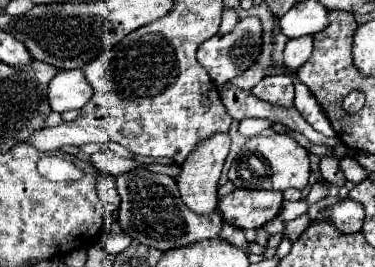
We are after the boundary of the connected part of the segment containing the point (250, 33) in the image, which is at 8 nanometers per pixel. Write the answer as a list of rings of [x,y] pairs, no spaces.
[[[248,16],[240,20],[232,32],[216,34],[206,42],[202,42],[202,46],[198,46],[198,62],[206,68],[212,82],[216,86],[222,86],[232,78],[236,78],[238,74],[242,74],[244,70],[248,70],[256,62],[260,50],[262,50],[262,22],[258,16]]]

